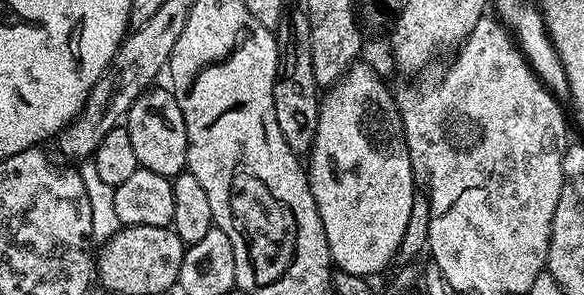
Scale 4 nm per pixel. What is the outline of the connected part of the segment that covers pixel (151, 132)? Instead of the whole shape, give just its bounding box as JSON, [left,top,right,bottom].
[123,88,187,180]

